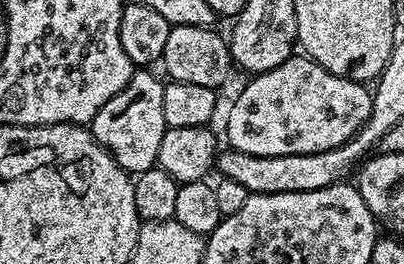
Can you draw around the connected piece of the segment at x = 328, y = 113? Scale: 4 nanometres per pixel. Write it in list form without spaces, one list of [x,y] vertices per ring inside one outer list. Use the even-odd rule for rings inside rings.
[[[295,54],[272,71],[261,72],[238,96],[234,112],[238,121],[230,132],[230,144],[235,153],[246,155],[280,156],[316,154],[332,150],[348,143],[366,124],[372,120],[373,95],[365,83],[350,79],[349,75],[337,76],[322,64],[309,60],[306,56]]]

